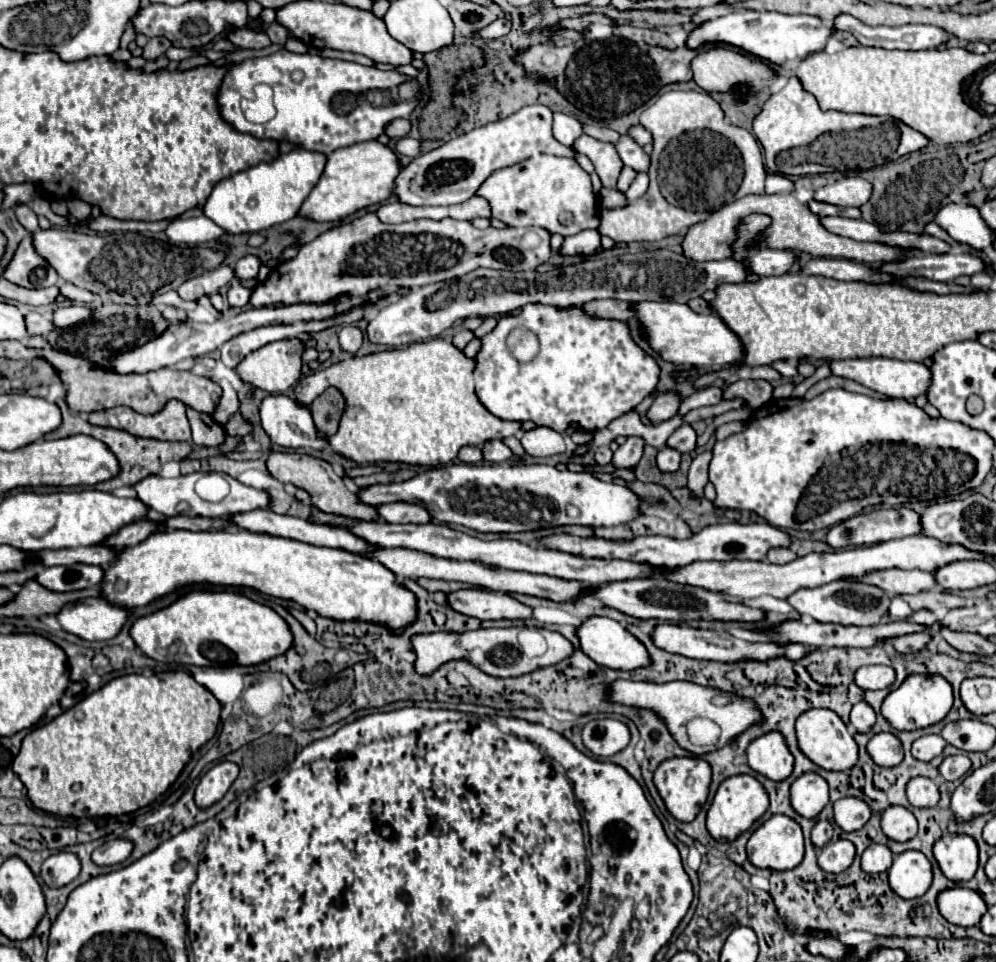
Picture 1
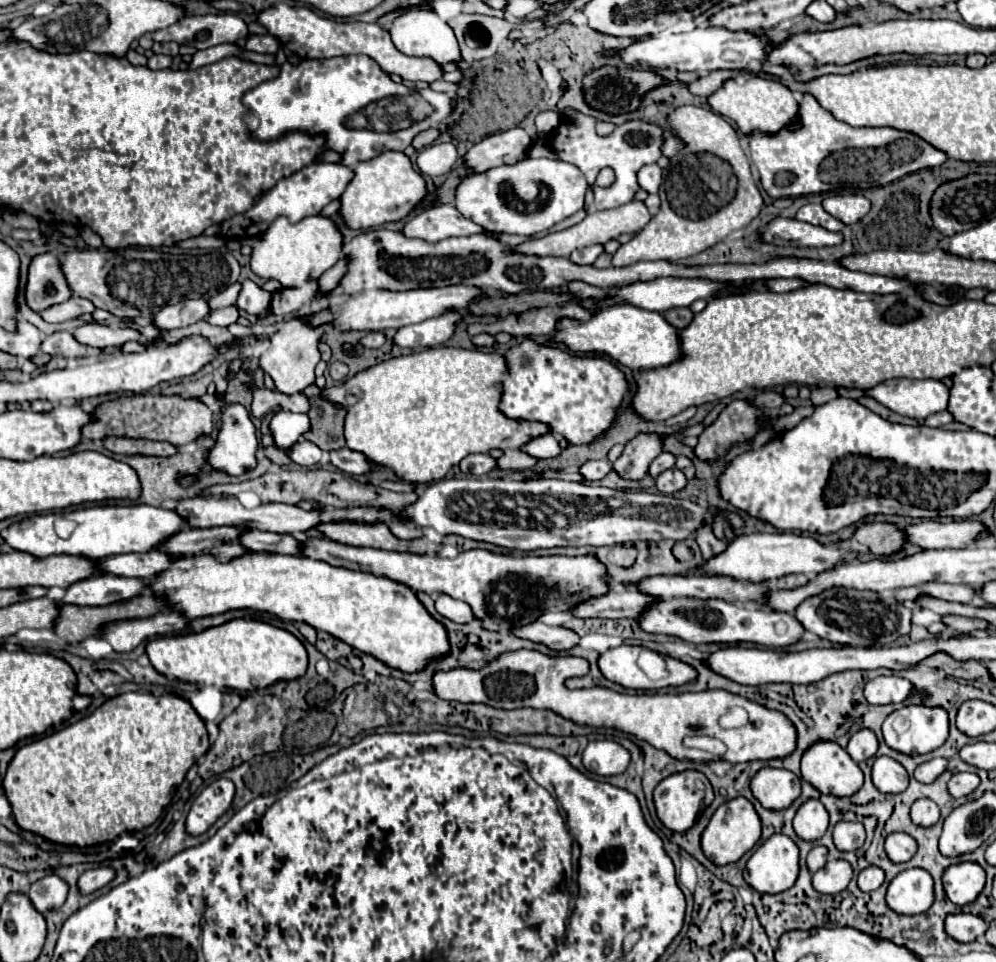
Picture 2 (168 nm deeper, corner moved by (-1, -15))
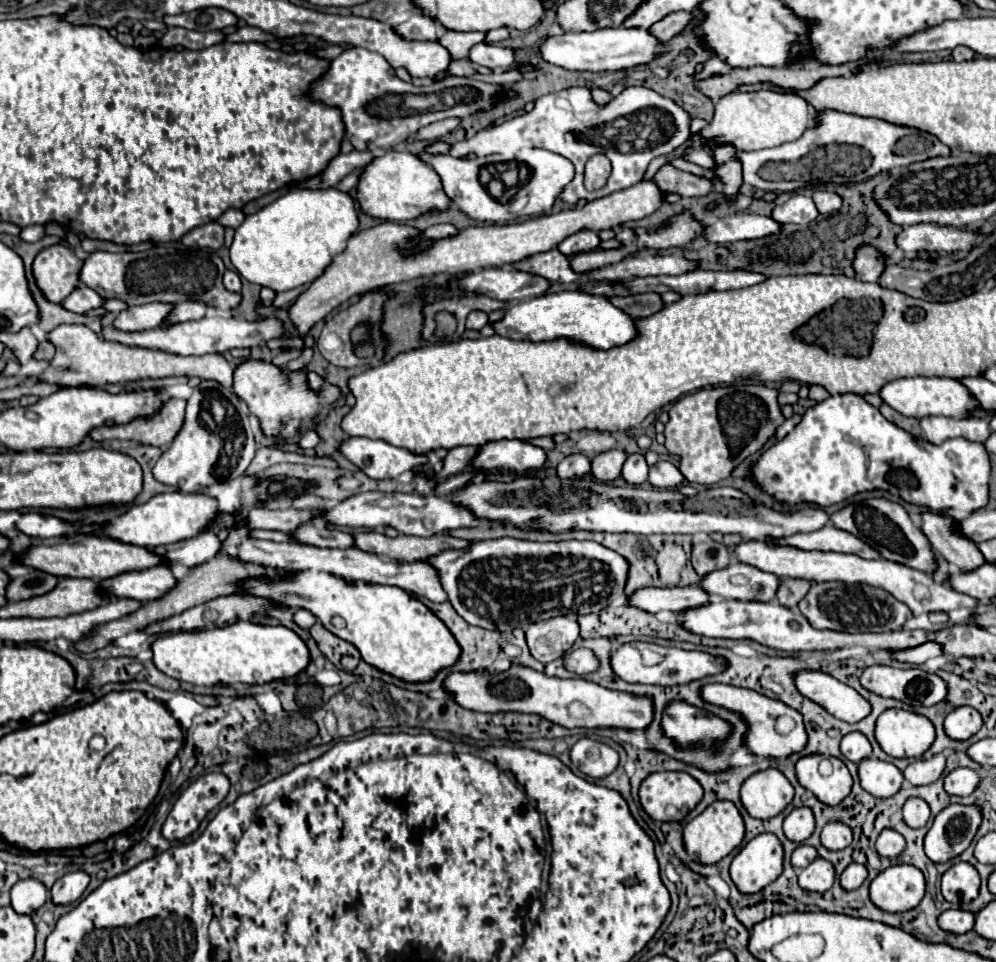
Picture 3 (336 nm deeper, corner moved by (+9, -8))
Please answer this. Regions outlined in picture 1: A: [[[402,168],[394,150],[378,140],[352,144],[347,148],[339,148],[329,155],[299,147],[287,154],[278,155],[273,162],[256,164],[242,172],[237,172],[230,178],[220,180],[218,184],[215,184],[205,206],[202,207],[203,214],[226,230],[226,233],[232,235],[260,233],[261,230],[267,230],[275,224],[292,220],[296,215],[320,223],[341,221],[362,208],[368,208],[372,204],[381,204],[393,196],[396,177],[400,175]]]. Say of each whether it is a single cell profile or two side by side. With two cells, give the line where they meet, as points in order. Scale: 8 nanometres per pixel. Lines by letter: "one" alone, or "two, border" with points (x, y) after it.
A: two, border (327, 155), (323, 172), (303, 200), (299, 208), (299, 214)

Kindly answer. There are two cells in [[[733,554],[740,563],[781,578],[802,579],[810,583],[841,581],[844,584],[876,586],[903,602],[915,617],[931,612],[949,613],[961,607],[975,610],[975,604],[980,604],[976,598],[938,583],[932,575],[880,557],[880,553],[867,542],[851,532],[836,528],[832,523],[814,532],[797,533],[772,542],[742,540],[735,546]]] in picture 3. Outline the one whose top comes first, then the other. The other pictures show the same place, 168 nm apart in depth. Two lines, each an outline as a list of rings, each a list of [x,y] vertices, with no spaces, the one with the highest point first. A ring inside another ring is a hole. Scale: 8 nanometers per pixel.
[[[827,523],[820,530],[793,534],[788,538],[772,540],[772,543],[792,546],[803,551],[840,552],[866,559],[880,559],[880,553],[875,551],[875,548],[851,532],[836,528],[832,523]]]
[[[748,539],[739,542],[735,546],[733,554],[737,556],[736,558],[740,563],[748,564],[781,578],[802,579],[810,583],[841,581],[844,584],[876,586],[903,602],[915,617],[931,612],[949,613],[951,610],[961,607],[975,610],[977,608],[975,604],[980,604],[976,598],[971,598],[968,594],[956,591],[943,583],[938,583],[932,578],[932,575],[882,557],[880,559],[866,559],[848,553],[803,551],[788,545],[773,544],[770,541]]]

